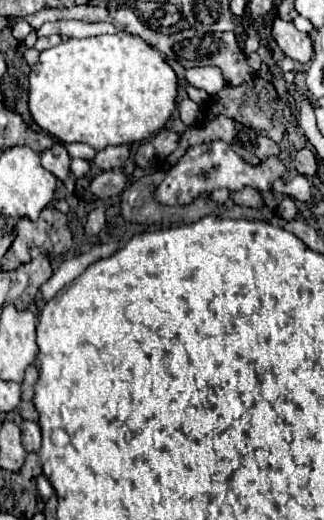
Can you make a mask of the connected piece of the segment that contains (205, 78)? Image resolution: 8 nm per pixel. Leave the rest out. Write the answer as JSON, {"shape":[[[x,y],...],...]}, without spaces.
{"shape":[[[200,66],[194,70],[186,70],[186,80],[196,88],[206,90],[210,96],[220,92],[226,84],[226,80],[222,78],[222,70],[218,70],[218,66]]]}

